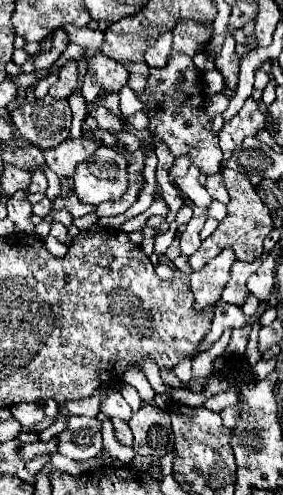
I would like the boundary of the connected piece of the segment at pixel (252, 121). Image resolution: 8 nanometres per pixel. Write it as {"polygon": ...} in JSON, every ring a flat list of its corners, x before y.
{"polygon":[[248,98,244,102,242,110,230,122,226,122,224,128,218,134,218,140,220,140,220,146,222,146,222,154,224,154,222,164,226,164,230,160,234,148,238,144,242,144,242,140,246,136,256,136,256,132,262,130,262,128,266,128,266,120,260,114,258,104,254,102,254,98]]}

